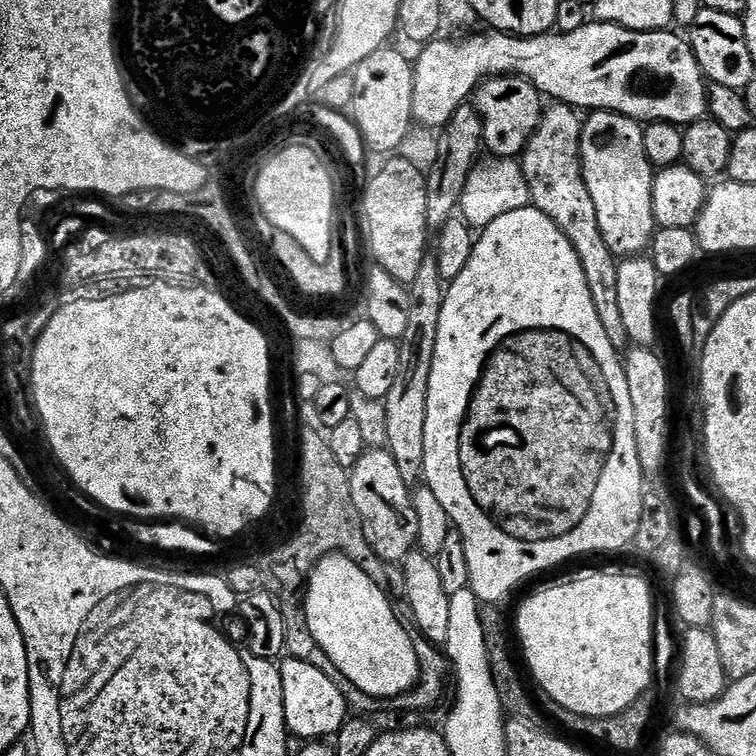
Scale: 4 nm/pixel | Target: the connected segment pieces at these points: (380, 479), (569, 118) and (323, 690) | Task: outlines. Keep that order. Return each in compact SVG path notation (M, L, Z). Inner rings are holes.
M387 447L364 451L356 467L351 469L348 481L356 513L364 523L364 533L374 554L389 566L399 565L417 547L418 514L414 514L410 486L402 482L402 474L398 466L394 466L394 458Z
M549 103L543 109L540 125L534 130L530 142L524 147L519 157L522 170L526 174L526 186L530 186L532 195L531 207L542 210L566 238L570 238L570 246L574 246L574 254L578 254L578 262L582 262L582 270L586 270L586 286L590 286L590 298L594 298L594 310L598 310L598 319L606 330L606 338L616 349L620 350L629 343L626 325L622 322L622 309L618 307L618 258L606 246L606 238L602 238L602 230L598 230L598 213L594 211L594 201L590 199L590 190L586 190L586 178L582 174L580 161L580 130L582 116L569 104Z
M288 660L280 664L282 674L282 702L286 710L286 726L300 742L320 742L335 737L336 731L350 719L348 700L344 692L308 660Z

